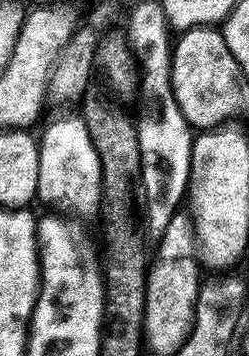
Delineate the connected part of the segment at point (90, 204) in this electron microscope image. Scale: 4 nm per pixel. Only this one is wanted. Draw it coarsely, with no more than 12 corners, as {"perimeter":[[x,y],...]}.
{"perimeter":[[82,116],[43,129],[38,200],[98,214],[101,163]]}

